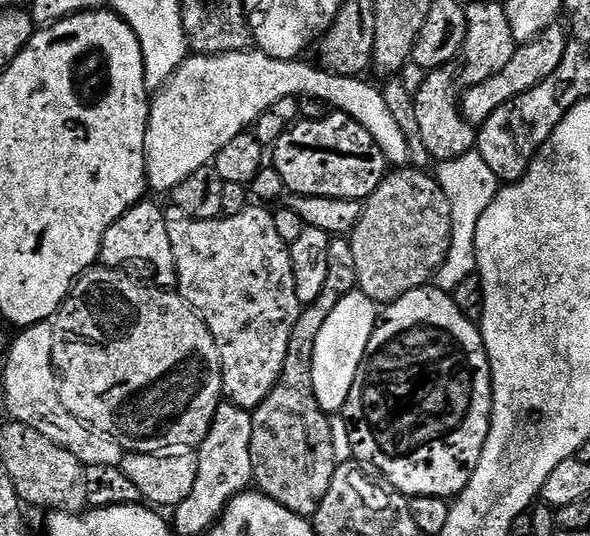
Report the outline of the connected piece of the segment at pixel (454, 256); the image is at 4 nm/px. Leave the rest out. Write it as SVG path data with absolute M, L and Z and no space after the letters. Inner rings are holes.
M477 150L466 153L465 156L454 158L452 161L445 161L437 166L435 179L446 199L449 200L451 214L451 232L453 243L447 259L436 271L435 284L440 291L453 292L459 286L461 280L467 278L471 270L471 259L473 248L470 242L472 234L476 230L480 216L501 189L501 183L496 175L489 168L483 157ZM467 242L467 244L464 244Z

